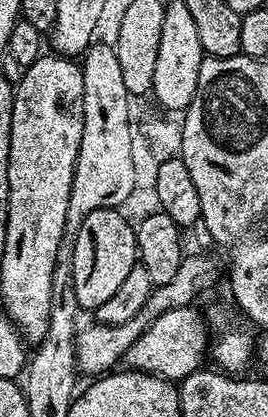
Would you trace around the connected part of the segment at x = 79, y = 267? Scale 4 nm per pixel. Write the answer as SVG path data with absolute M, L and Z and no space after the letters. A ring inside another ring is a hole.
M118 209L94 210L85 216L77 236L73 239L71 271L73 272L73 286L77 292L77 300L84 311L93 312L105 300L110 300L121 288L125 276L137 265L137 247L135 245L135 226L127 223L127 218Z

